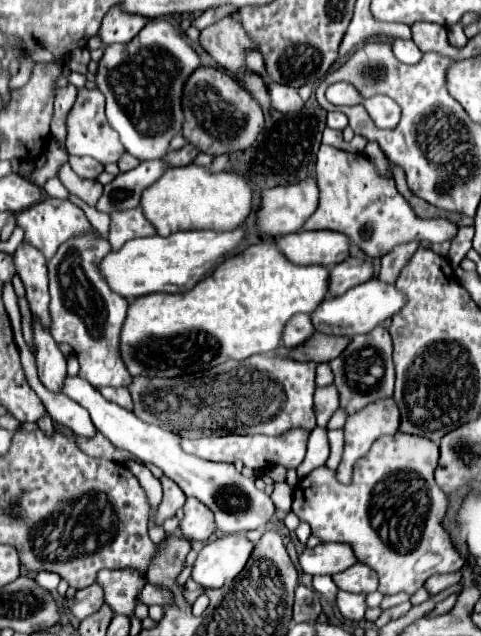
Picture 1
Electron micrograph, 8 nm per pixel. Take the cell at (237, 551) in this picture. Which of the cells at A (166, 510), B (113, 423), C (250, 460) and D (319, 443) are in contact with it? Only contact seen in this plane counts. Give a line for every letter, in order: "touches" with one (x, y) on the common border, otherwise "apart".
A: apart
B: touches (231, 533)
C: apart
D: apart

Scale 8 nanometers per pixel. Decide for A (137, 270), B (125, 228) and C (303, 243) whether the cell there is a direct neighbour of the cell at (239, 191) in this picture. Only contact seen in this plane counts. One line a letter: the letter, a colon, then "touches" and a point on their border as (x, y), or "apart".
A: touches (198, 230)
B: touches (147, 219)
C: apart

